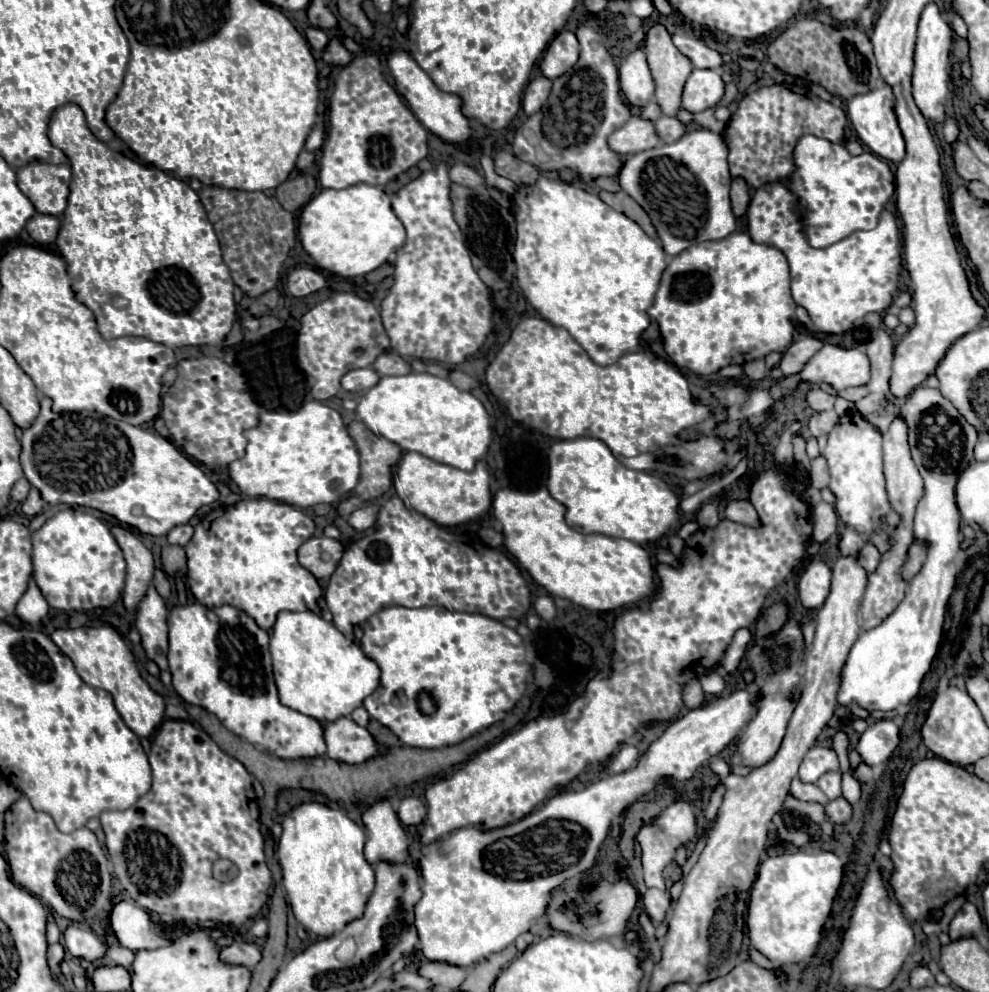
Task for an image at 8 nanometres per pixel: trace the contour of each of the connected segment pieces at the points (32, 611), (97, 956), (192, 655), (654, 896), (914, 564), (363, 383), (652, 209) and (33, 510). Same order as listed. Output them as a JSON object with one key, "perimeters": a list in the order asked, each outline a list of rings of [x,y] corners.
{"perimeters":[[[[30,579],[24,597],[22,597],[22,599],[18,601],[18,605],[16,605],[16,617],[18,617],[18,621],[24,623],[24,625],[34,625],[34,623],[38,623],[46,613],[48,613],[48,603],[46,603],[44,595],[40,593],[36,581]]],[[[72,923],[66,929],[66,949],[74,957],[84,959],[88,963],[100,961],[100,959],[104,959],[108,955],[108,947],[92,931],[84,931],[76,923]]],[[[188,603],[170,611],[168,625],[172,685],[184,701],[214,713],[232,733],[262,745],[276,757],[300,759],[326,753],[324,725],[278,701],[268,653],[268,631],[260,629],[252,617],[230,605],[208,609],[200,603]]],[[[648,889],[642,897],[642,905],[652,923],[662,923],[664,915],[670,907],[670,895],[660,889]]],[[[914,541],[914,545],[912,545],[910,551],[908,551],[906,563],[904,563],[904,567],[902,567],[902,575],[904,575],[906,581],[910,581],[910,579],[920,571],[920,567],[922,567],[922,563],[924,563],[924,557],[926,557],[924,545],[918,543],[918,541]]],[[[372,367],[354,369],[342,377],[342,389],[350,391],[350,393],[362,393],[364,389],[372,389],[372,385],[376,385],[376,381],[380,381],[380,375]]],[[[698,127],[680,137],[680,141],[662,143],[624,161],[618,175],[620,187],[650,215],[668,255],[678,255],[688,245],[724,239],[734,233],[736,217],[730,205],[732,177],[726,157],[728,145],[722,135]]],[[[30,489],[30,495],[26,497],[26,501],[22,503],[22,511],[24,511],[24,515],[26,517],[34,517],[34,515],[38,515],[38,513],[42,513],[42,509],[44,509],[44,501],[42,501],[42,497],[40,497],[40,493],[38,493],[38,489]]]]}

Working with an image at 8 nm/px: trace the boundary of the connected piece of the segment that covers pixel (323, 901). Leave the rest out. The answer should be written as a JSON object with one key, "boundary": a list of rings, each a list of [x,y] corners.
{"boundary":[[[302,803],[292,809],[282,821],[282,837],[278,843],[278,861],[282,865],[282,885],[294,917],[304,929],[316,933],[318,937],[330,937],[334,931],[342,931],[352,919],[364,913],[364,905],[374,889],[374,869],[364,857],[364,829],[354,823],[346,813],[330,809],[322,803]]]}

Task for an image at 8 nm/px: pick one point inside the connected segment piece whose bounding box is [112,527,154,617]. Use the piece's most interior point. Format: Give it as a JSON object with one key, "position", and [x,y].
{"position":[140,569]}

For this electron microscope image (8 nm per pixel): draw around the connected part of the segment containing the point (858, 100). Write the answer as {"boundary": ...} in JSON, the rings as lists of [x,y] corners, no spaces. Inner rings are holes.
{"boundary":[[[884,81],[862,95],[854,95],[848,101],[848,117],[860,137],[860,141],[878,157],[886,159],[886,161],[894,161],[900,163],[904,159],[906,153],[906,145],[904,145],[904,137],[900,133],[900,125],[896,121],[896,111],[894,111],[894,93],[892,89],[888,89],[888,85],[884,85]]]}

